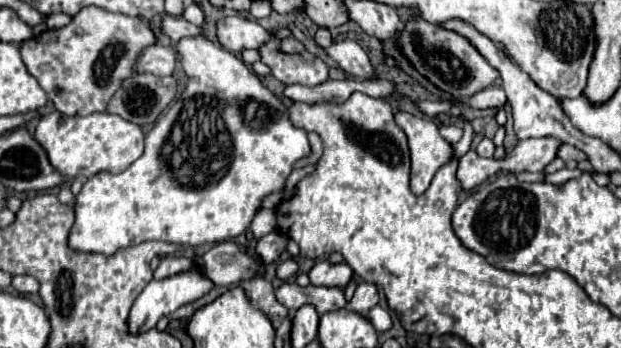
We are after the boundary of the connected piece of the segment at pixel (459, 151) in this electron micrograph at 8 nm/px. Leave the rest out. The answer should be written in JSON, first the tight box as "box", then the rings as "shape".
{"box":[453,121,473,158],"shape":[[[466,121],[463,127],[463,136],[461,140],[453,146],[453,156],[456,158],[462,157],[470,150],[471,141],[473,138],[473,127],[469,121]]]}

